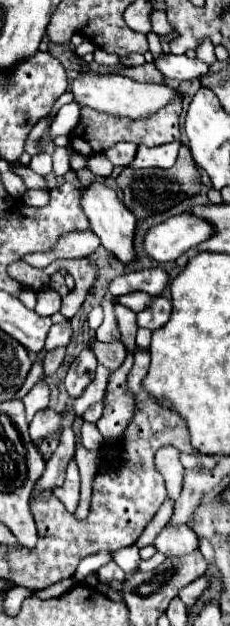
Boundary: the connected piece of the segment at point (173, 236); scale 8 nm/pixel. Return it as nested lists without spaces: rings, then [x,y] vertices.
[[[179,214],[151,226],[143,236],[143,248],[157,262],[171,262],[189,248],[207,240],[211,234],[213,228],[207,222],[195,218],[193,214]]]

